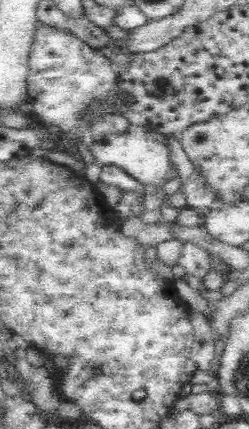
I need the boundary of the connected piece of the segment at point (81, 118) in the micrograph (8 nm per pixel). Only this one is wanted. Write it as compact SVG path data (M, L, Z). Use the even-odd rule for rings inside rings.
M36 19L34 22L34 33L33 38L31 39L31 46L29 47L28 52L28 73L27 77L25 77L25 91L27 94L27 102L31 103L33 107L33 115L39 115L39 119L43 120L45 125L51 125L51 127L55 127L63 132L65 135L74 135L78 137L82 142L84 142L87 146L91 140L94 139L94 136L97 136L98 133L105 132L123 132L129 125L129 121L124 114L126 107L131 105L134 102L133 97L131 97L126 91L121 91L118 86L118 75L113 63L103 55L103 52L97 51L97 49L85 43L85 41L79 39L74 32L71 30L63 30L61 28L53 27L51 25L47 25Z

